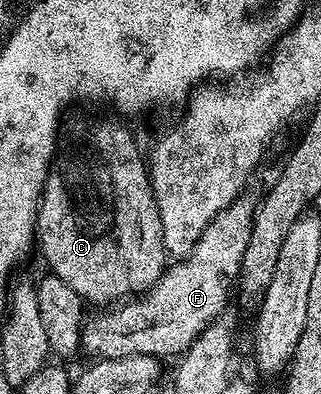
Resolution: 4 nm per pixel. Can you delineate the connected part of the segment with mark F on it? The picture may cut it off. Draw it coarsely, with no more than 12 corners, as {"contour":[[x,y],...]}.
{"contour":[[253,204],[82,327],[93,360],[179,357],[233,298]]}

